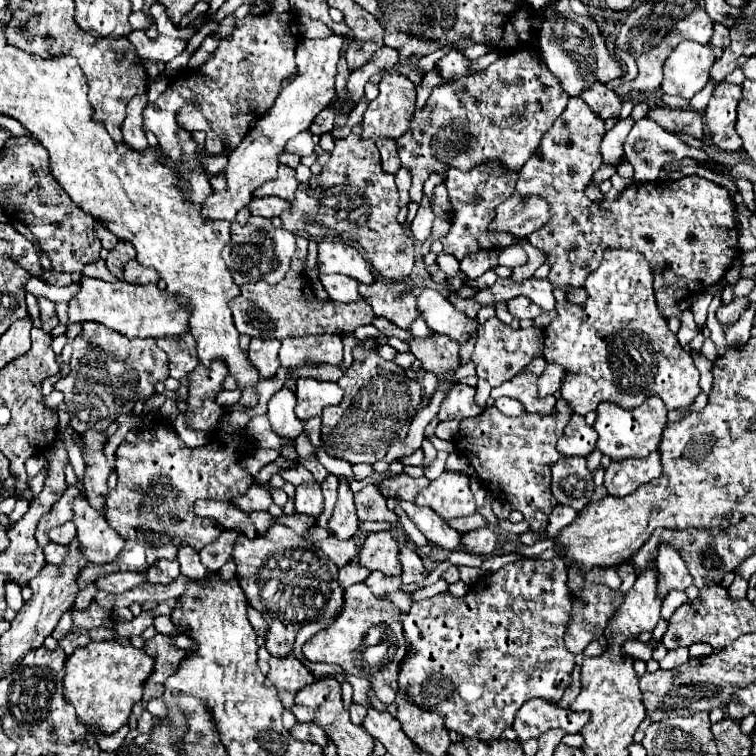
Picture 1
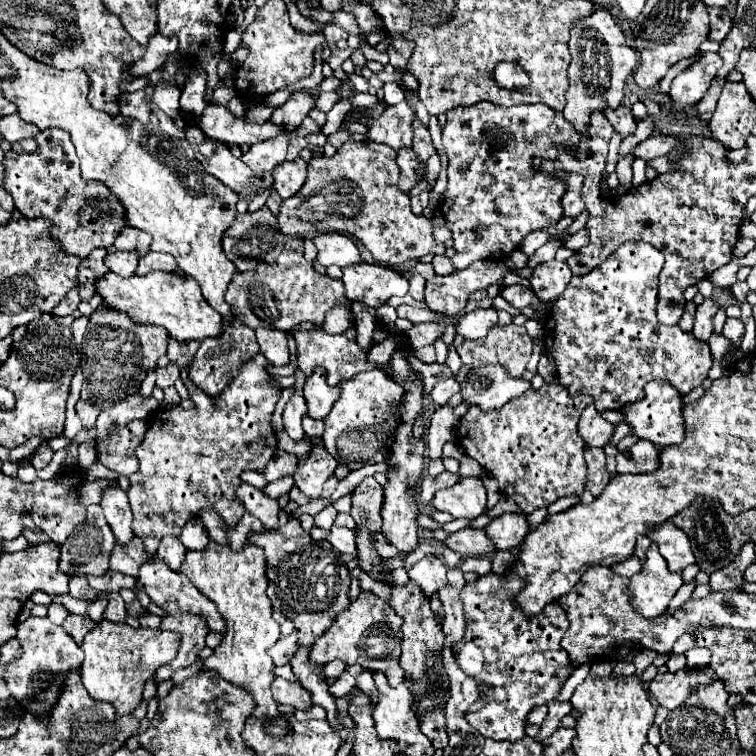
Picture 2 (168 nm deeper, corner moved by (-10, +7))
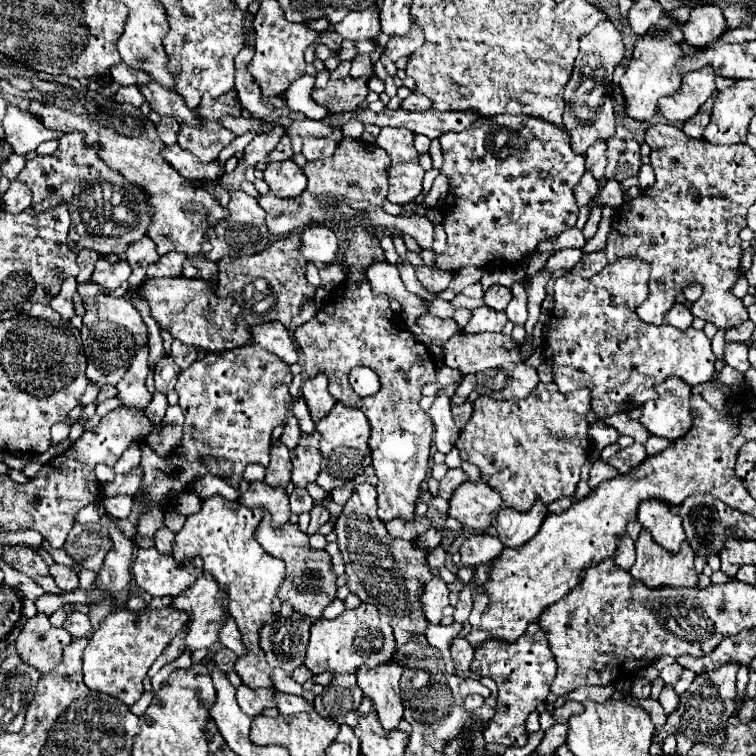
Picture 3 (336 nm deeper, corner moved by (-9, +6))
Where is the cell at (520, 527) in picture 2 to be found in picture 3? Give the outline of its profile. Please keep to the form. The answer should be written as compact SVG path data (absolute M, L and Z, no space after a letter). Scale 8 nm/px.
M534 504L530 512L518 512L514 508L500 510L496 520L498 540L504 546L512 546L512 548L526 544L540 530L546 514L548 514L546 504Z

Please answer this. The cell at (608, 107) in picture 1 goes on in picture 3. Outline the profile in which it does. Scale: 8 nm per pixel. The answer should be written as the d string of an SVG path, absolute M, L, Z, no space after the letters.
M616 126L616 134L606 142L606 172L608 180L622 182L630 176L638 176L642 166L640 146L634 142L634 134L624 126Z

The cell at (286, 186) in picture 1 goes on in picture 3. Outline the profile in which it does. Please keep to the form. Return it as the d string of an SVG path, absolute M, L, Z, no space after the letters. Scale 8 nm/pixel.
M294 160L270 162L264 170L264 182L270 186L270 192L278 198L300 196L306 190L306 176Z

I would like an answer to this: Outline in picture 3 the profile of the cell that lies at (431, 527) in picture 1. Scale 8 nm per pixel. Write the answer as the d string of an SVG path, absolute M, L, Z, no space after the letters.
M484 534L484 536L470 536L466 538L466 548L460 548L462 564L468 568L476 568L480 564L486 564L494 560L502 552L502 544L496 536Z

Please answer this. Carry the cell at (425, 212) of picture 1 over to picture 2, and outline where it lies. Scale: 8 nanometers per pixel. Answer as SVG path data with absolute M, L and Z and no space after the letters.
M431 155L429 163L427 163L427 175L425 175L425 181L429 183L429 187L433 187L433 185L435 185L439 171L441 171L441 161L439 161L439 155Z

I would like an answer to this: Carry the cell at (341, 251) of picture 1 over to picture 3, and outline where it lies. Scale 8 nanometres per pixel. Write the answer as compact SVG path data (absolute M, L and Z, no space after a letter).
M308 226L304 228L302 236L302 256L308 262L322 262L322 264L332 264L336 260L338 252L338 240L334 232L326 226Z

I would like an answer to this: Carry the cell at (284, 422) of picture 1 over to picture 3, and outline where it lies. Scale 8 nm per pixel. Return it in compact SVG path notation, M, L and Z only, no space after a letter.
M288 416L286 424L284 424L284 432L280 436L282 444L286 444L286 448L296 448L298 444L298 438L300 438L300 428L298 428L298 420L294 416Z

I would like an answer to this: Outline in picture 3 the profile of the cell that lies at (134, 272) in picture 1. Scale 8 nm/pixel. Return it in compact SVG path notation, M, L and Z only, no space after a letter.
M176 251L164 254L158 264L152 264L148 268L148 278L160 278L160 276L182 276L182 264L186 260L186 254L178 254Z

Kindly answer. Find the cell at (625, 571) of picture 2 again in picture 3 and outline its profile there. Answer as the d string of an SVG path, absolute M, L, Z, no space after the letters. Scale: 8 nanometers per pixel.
M626 532L618 538L618 552L614 556L614 562L626 570L630 570L634 564L634 540Z

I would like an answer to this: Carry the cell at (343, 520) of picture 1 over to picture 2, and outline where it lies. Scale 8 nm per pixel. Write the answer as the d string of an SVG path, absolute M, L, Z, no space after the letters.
M333 525L327 541L329 541L339 553L353 553L353 551L355 551L355 535L357 535L357 533L351 531L349 527Z

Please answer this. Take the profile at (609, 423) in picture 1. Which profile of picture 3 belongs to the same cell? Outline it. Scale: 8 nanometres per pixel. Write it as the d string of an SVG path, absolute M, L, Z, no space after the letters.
M668 378L666 382L656 386L656 398L648 400L642 406L640 422L654 436L676 440L682 438L694 422L694 414L690 408L692 386L684 380Z

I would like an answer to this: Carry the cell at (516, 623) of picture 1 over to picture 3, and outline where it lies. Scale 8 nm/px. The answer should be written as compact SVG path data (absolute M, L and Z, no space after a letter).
M534 622L512 644L506 644L504 640L488 640L478 650L474 650L470 670L474 670L480 676L490 676L498 684L496 714L484 730L484 740L504 746L524 746L528 742L526 718L542 702L546 702L546 696L550 694L550 684L556 676L556 662L554 654L548 648L546 634Z

